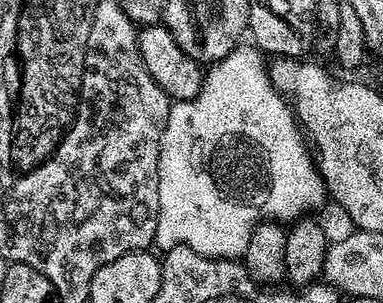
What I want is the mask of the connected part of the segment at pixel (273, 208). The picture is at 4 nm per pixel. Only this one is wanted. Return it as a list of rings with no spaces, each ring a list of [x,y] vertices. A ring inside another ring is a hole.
[[[239,46],[234,51],[228,53],[224,59],[213,65],[205,73],[202,89],[200,94],[196,94],[196,98],[171,103],[168,122],[164,126],[164,134],[162,135],[160,162],[158,163],[160,210],[158,211],[158,221],[156,222],[154,244],[157,247],[162,247],[162,250],[169,250],[175,248],[177,244],[183,244],[192,250],[196,250],[196,254],[204,254],[217,260],[238,260],[245,257],[248,250],[248,238],[260,221],[293,222],[303,214],[314,210],[310,208],[320,207],[322,199],[324,201],[327,199],[326,183],[323,182],[322,175],[319,174],[315,161],[308,151],[307,141],[300,131],[300,125],[292,111],[291,105],[283,99],[279,89],[275,88],[274,81],[271,80],[270,73],[267,71],[267,61],[262,61],[264,59],[263,53],[257,47],[249,47]]]

